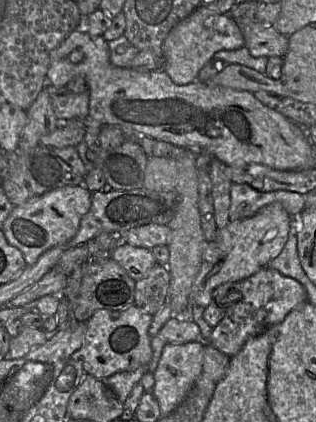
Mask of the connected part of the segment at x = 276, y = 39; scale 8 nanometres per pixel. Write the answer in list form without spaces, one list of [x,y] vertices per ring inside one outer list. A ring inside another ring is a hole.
[[[236,17],[235,22],[239,26],[245,47],[254,57],[283,57],[289,45],[289,36],[276,30],[273,25],[265,25],[246,17]]]

